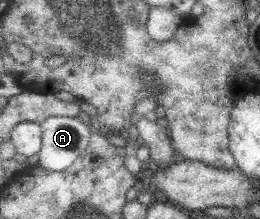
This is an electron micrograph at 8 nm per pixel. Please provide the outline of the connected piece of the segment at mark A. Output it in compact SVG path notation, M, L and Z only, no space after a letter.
M48 116L39 123L42 130L37 166L51 172L65 170L89 146L93 126L79 117Z

